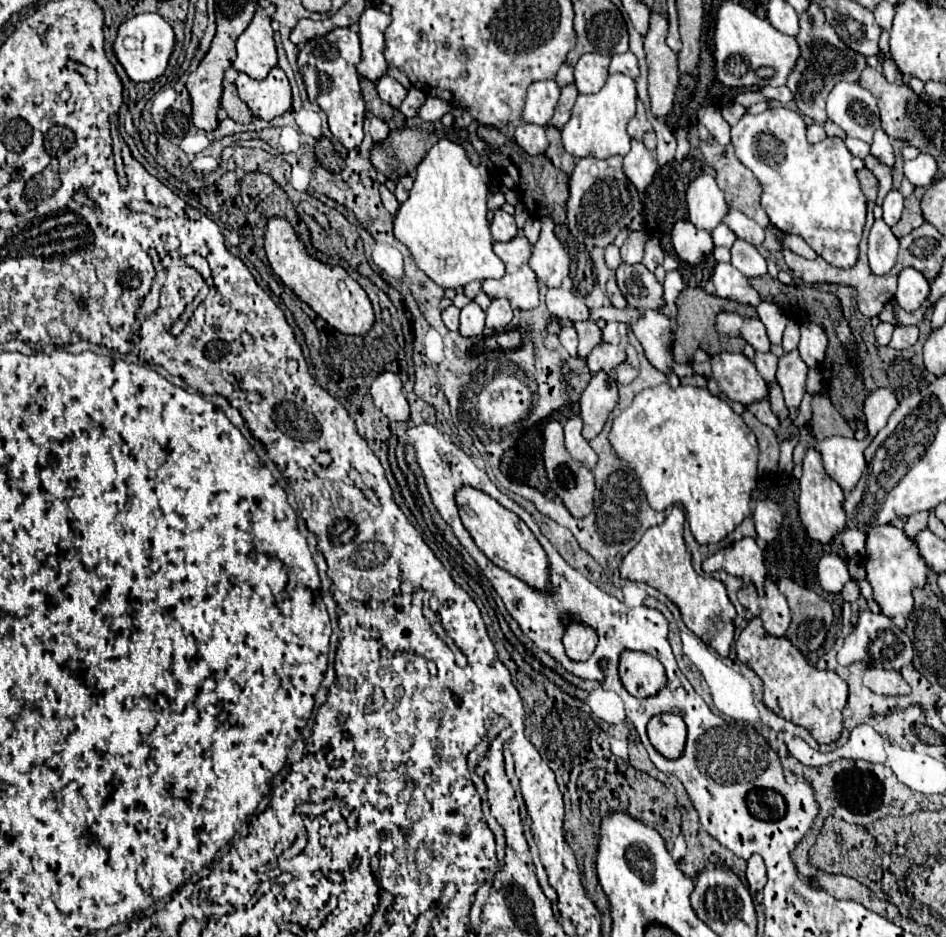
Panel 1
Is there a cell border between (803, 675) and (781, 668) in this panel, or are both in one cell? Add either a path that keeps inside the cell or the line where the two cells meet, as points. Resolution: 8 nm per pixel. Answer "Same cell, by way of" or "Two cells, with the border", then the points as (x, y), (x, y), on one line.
Same cell, by way of (792, 669)

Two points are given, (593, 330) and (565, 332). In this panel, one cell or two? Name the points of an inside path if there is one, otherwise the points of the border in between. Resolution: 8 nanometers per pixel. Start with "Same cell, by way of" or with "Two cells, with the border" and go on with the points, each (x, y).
Two cells, with the border (573, 327), (576, 329), (578, 337), (577, 357)

